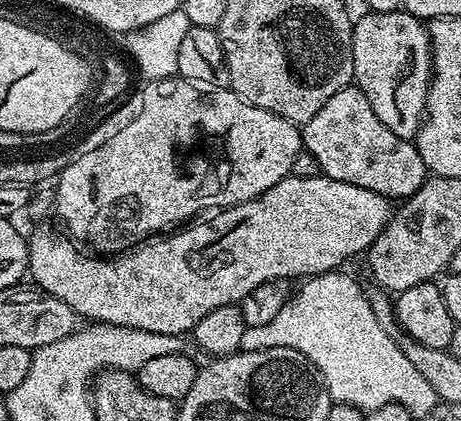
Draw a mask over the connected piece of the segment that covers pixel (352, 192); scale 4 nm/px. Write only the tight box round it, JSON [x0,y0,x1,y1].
[27,173,393,337]

